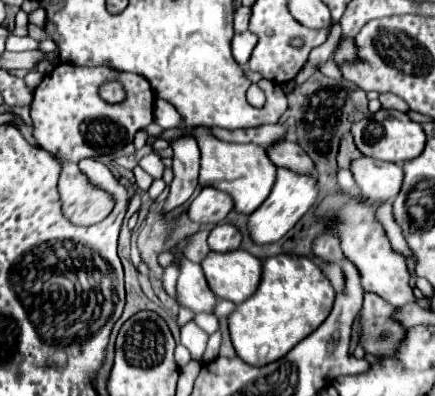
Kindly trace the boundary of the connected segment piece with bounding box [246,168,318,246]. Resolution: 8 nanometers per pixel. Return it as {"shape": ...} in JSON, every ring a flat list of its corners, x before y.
{"shape":[[278,168,276,184,274,184,270,196,260,204,260,208,256,208,248,216,246,228,248,228,248,234,250,234,252,242,260,244,260,246,278,242,314,206,316,198,318,198,318,184,312,176,300,176,300,174,288,172,286,168]]}

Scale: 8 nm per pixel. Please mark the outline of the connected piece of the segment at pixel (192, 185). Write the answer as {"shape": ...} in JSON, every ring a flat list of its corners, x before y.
{"shape":[[180,136,170,142,174,150,172,170,174,180,170,184,170,194,164,202,164,212,172,212,182,206,198,188,198,168,200,168,200,150,192,136]]}

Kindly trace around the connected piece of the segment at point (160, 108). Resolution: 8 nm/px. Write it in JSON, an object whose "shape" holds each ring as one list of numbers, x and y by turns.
{"shape":[[164,100,154,102,154,116,158,124,164,129,176,128,182,122,182,117,178,114,176,108]]}

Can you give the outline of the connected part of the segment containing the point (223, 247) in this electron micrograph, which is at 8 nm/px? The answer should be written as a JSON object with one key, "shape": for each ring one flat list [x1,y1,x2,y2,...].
{"shape":[[218,224,208,236,208,246,214,252,230,252,240,246,240,240,242,234,232,224]]}

